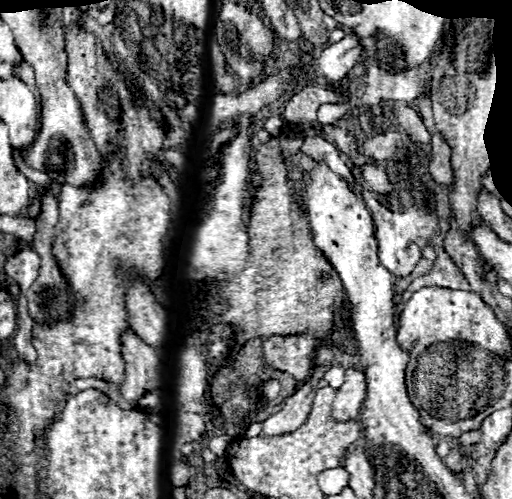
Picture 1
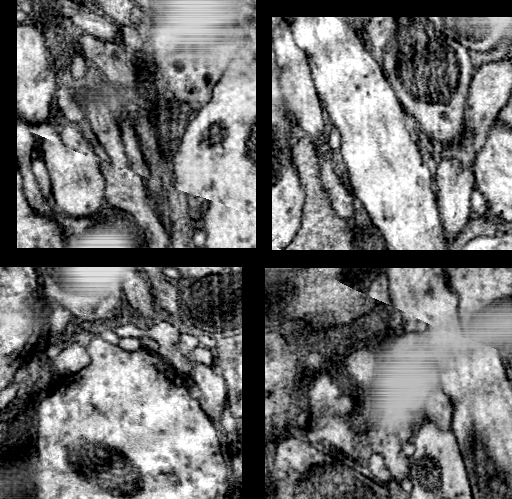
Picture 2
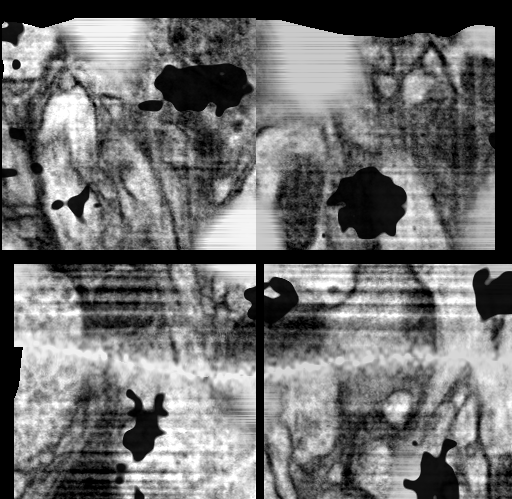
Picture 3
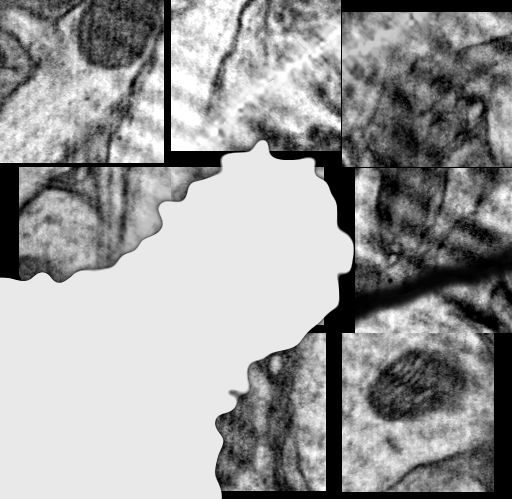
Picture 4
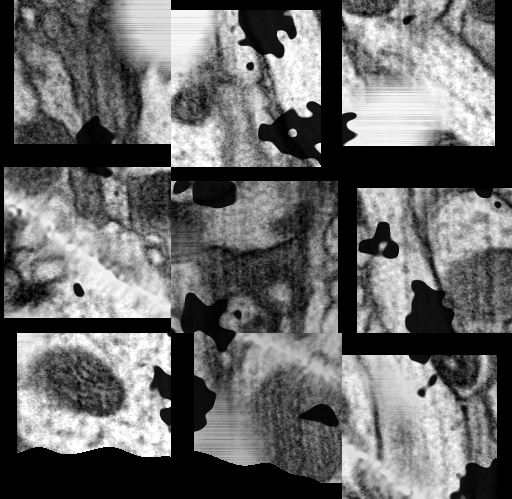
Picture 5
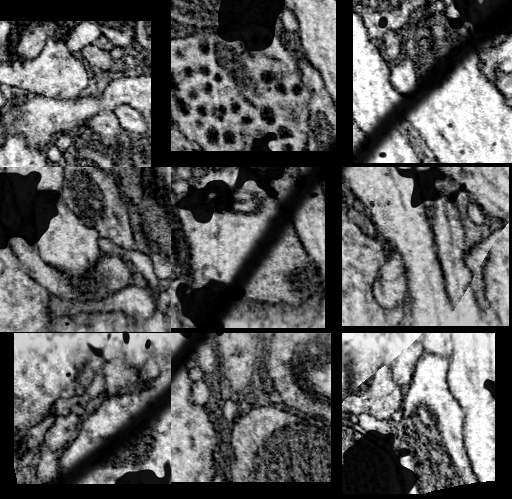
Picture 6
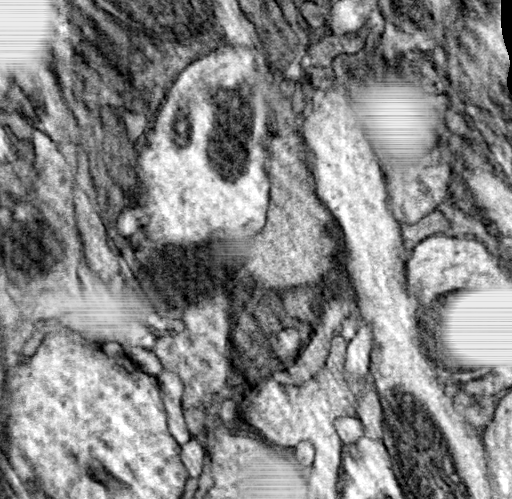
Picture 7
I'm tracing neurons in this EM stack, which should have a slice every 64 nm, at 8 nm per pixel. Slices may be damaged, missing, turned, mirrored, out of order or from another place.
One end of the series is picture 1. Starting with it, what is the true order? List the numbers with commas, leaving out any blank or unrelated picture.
1, 7, 3, 2, 5, 4, 6

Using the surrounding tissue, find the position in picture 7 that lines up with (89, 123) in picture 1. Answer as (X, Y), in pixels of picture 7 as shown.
(58, 69)

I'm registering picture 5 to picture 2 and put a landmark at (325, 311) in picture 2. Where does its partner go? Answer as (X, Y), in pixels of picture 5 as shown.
(244, 240)

